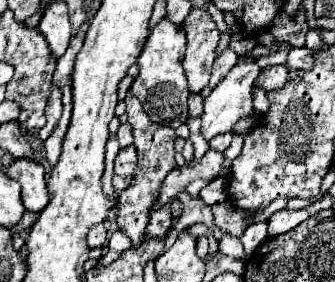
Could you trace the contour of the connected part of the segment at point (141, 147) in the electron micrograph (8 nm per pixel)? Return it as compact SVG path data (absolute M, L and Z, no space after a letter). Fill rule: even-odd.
M128 91L126 95L126 113L128 113L128 123L132 125L134 133L134 147L138 151L138 171L126 191L118 195L118 205L116 205L116 225L118 229L132 241L132 247L140 247L146 241L146 225L150 219L150 211L156 203L156 195L160 191L160 185L164 177L176 169L174 161L174 139L176 133L172 127L152 123L146 115L146 111L140 107L140 101Z

